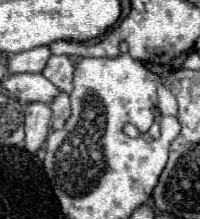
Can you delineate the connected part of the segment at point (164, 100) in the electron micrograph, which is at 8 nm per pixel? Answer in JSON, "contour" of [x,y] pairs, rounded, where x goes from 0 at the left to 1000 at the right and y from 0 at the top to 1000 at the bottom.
{"contour":[[[830,393],[790,402],[790,484],[800,484],[810,530],[880,530],[880,511],[890,511],[880,447],[870,447],[870,429]]]}

